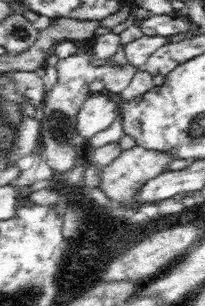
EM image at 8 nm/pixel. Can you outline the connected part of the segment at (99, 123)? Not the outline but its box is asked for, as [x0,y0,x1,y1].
[76,91,117,139]

